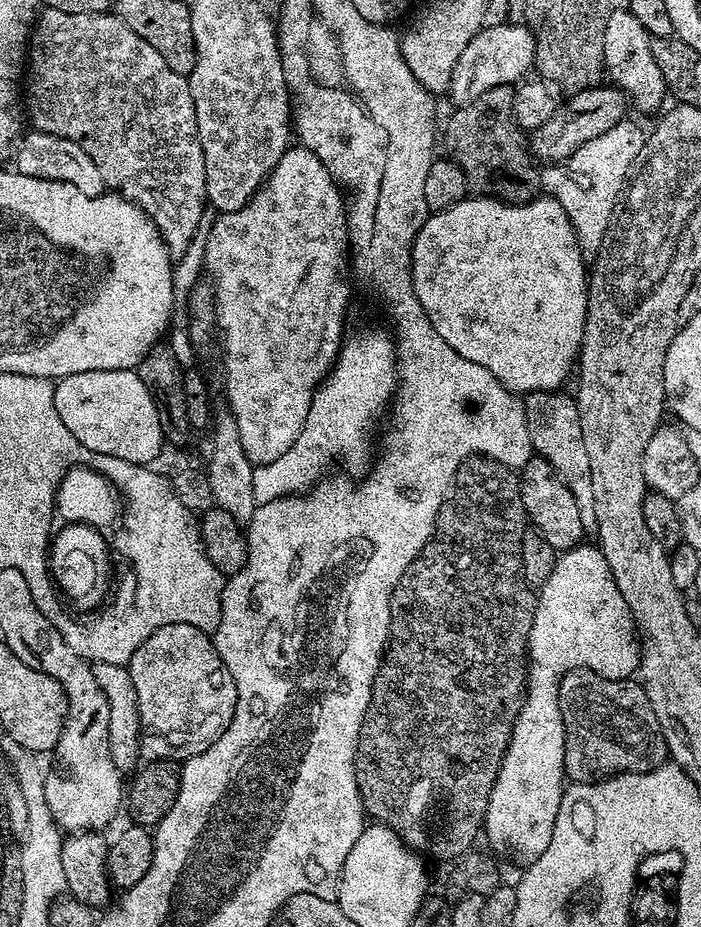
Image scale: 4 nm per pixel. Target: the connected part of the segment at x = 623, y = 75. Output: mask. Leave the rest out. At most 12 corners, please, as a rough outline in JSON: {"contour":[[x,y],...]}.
{"contour":[[606,22],[604,70],[635,111],[659,113],[669,90],[642,22]]}

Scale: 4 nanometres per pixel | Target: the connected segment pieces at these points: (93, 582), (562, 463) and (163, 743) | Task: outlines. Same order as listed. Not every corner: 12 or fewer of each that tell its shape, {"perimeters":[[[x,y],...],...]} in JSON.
{"perimeters":[[[65,523],[50,575],[65,609],[94,611],[108,589],[109,548]],[[560,390],[523,401],[533,453],[597,531],[580,409]],[[159,627],[131,656],[140,751],[196,756],[238,690],[209,633]]]}

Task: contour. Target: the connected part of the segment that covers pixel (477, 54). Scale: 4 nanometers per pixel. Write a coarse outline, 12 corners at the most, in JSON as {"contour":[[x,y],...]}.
{"contour":[[520,22],[483,27],[458,57],[453,105],[523,81],[536,39]]}

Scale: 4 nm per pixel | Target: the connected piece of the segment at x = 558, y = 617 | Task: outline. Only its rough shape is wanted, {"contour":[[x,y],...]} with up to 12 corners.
{"contour":[[599,547],[538,588],[528,692],[484,827],[527,866],[566,787],[561,678],[637,675],[630,606]]}

